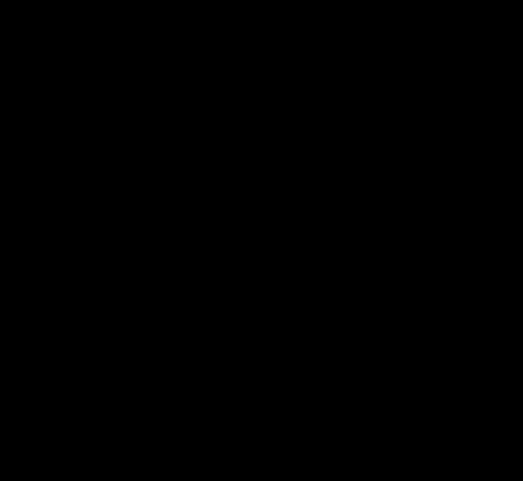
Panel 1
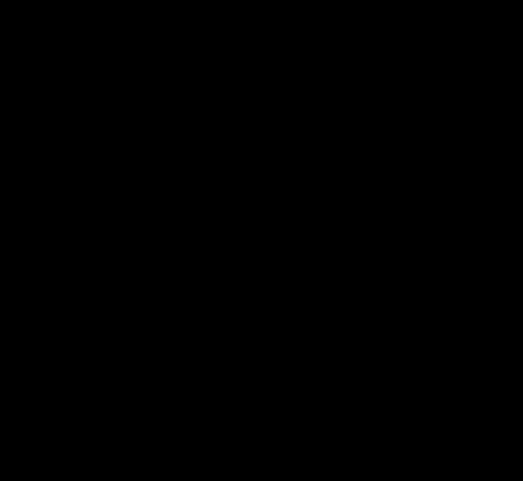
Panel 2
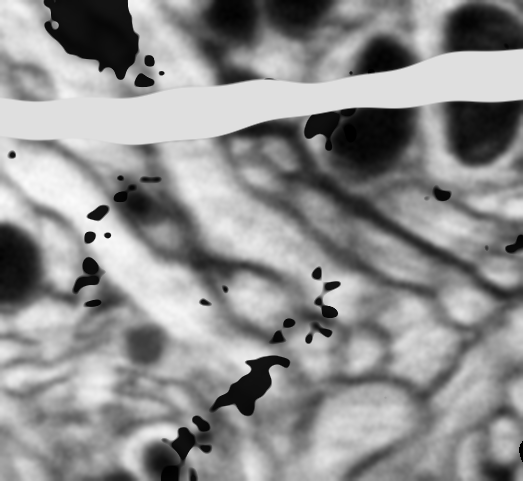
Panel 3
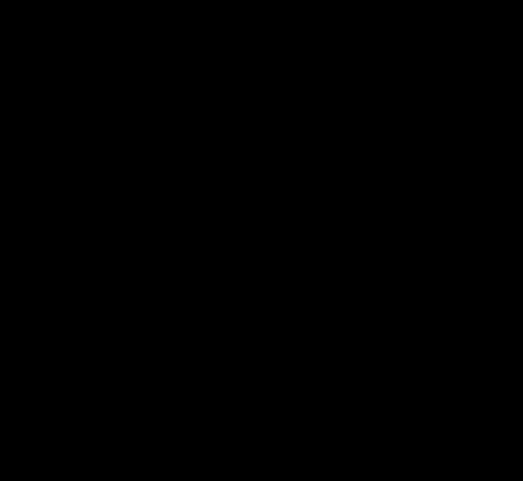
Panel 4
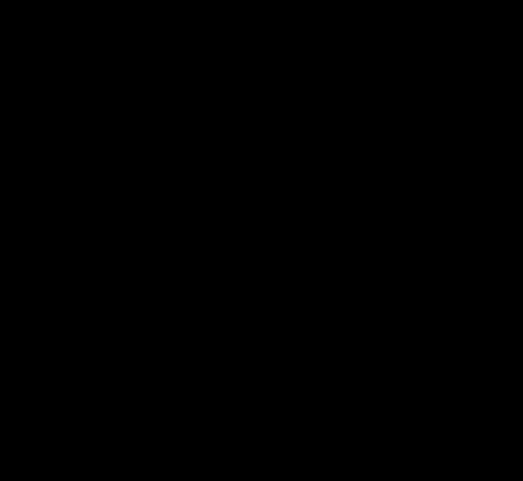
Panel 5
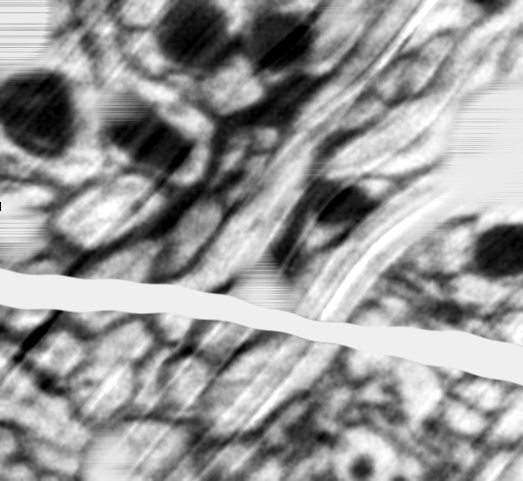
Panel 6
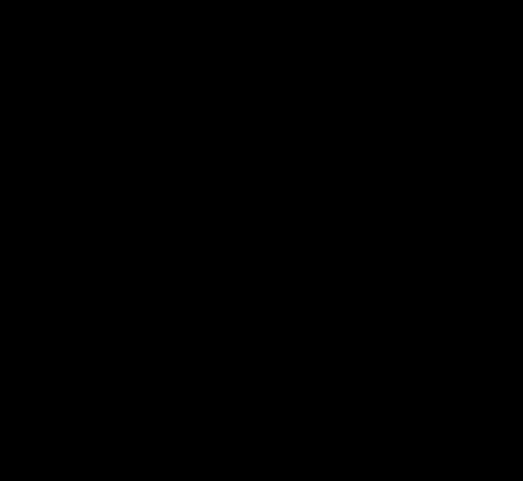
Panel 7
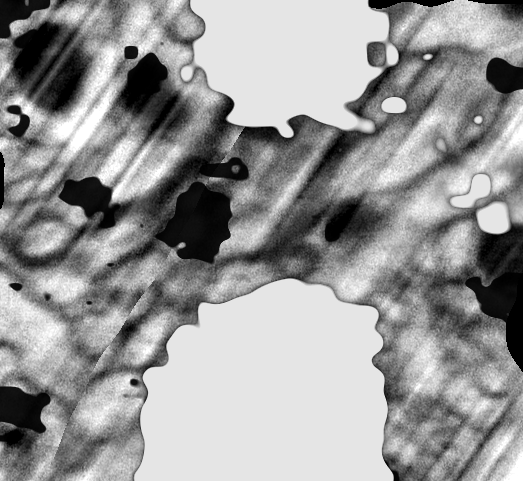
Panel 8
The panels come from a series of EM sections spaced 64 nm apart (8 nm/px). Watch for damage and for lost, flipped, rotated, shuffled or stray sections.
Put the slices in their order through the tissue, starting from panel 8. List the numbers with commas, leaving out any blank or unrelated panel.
8, 6, 3

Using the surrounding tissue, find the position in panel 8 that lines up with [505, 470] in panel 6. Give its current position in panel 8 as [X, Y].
[503, 453]

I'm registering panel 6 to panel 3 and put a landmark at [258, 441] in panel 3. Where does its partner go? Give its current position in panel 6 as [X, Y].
[261, 445]

